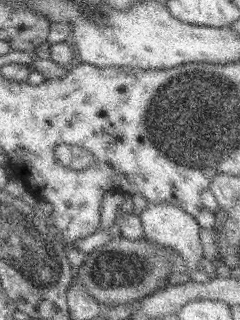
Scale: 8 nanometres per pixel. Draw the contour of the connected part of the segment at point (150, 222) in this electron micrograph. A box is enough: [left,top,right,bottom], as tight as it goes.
[139,204,204,277]

